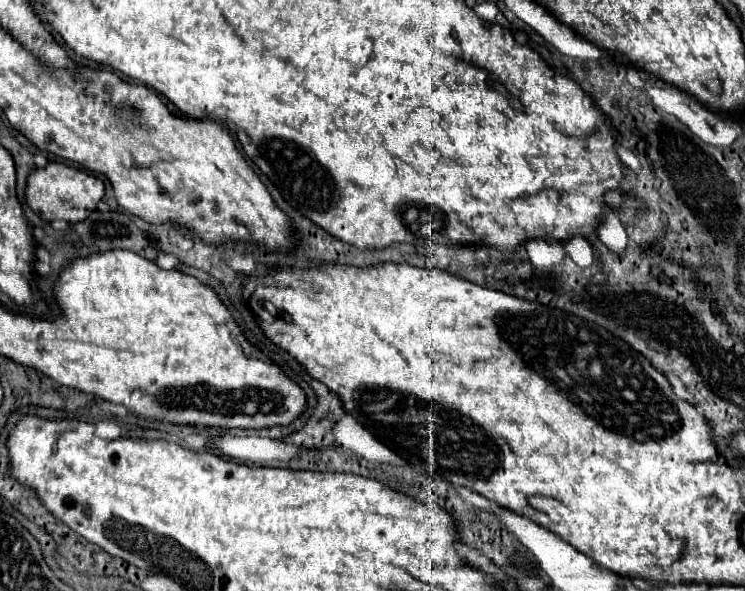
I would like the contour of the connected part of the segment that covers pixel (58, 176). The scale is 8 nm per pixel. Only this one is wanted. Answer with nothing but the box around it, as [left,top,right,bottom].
[26,163,104,223]

